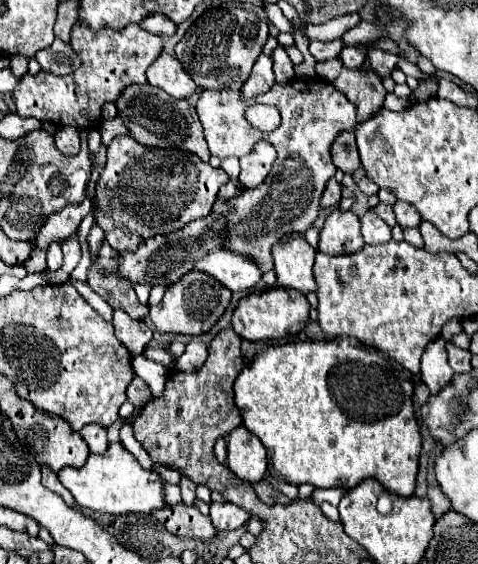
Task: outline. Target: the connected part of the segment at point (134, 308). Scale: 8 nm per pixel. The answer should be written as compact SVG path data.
M103 241L97 259L91 261L87 271L89 287L101 295L113 309L123 309L133 319L143 319L149 313L149 305L139 303L133 283L119 273L119 253Z

